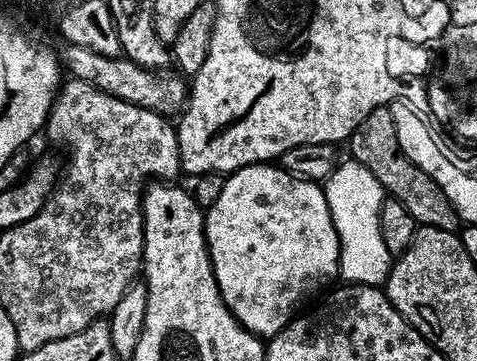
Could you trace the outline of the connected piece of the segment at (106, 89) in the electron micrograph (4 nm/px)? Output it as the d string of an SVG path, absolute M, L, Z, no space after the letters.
M66 44L63 49L60 52L60 64L65 71L66 68L70 71L69 75L73 79L87 80L104 94L112 94L124 102L132 102L136 106L147 108L153 112L178 114L183 111L188 99L188 84L181 75L170 70L161 72L141 68L136 62L126 59L123 55L96 54L96 50L88 50L84 46L76 46L75 44Z

